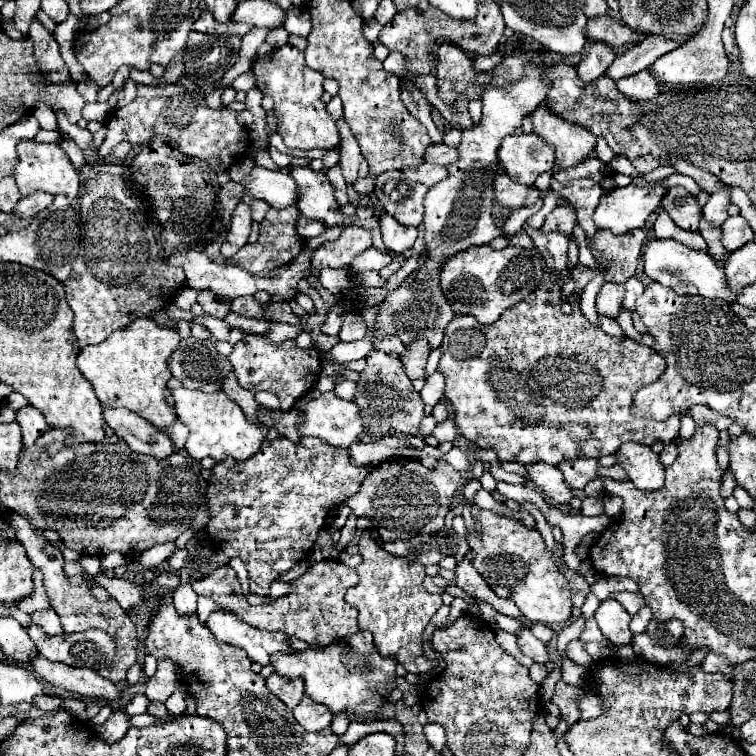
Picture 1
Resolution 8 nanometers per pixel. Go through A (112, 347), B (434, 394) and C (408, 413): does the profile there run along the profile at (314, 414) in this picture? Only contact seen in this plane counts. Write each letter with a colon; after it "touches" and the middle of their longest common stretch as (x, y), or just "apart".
A: apart
B: apart
C: touches (360, 415)

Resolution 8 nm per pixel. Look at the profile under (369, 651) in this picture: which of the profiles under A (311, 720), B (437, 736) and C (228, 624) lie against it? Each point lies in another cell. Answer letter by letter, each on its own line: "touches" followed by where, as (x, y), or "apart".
A: touches (320, 703)
B: apart
C: touches (279, 652)

